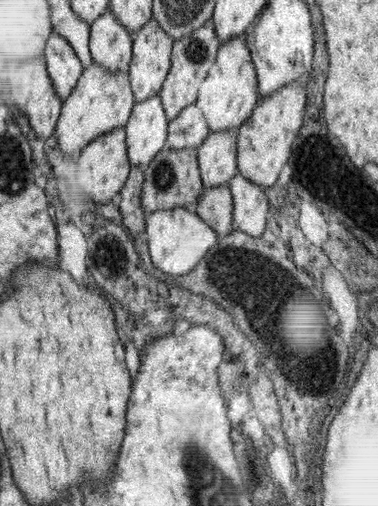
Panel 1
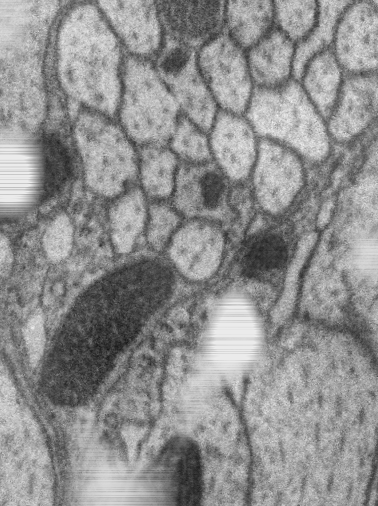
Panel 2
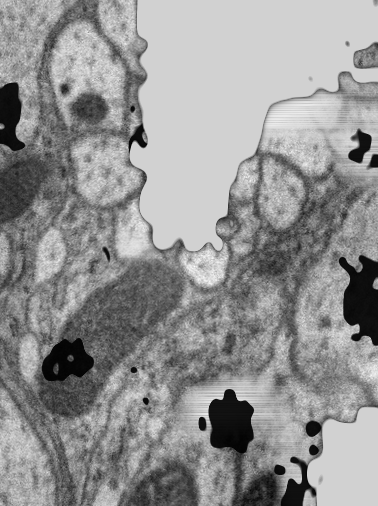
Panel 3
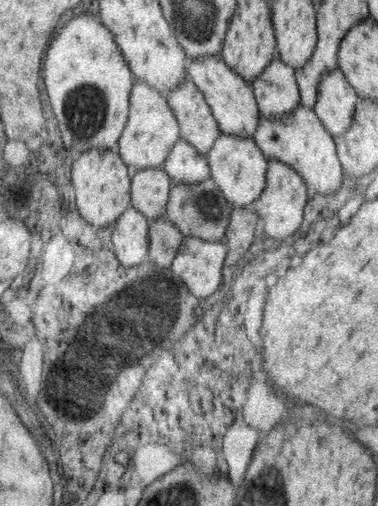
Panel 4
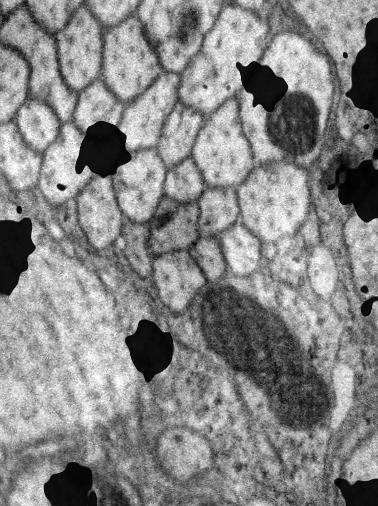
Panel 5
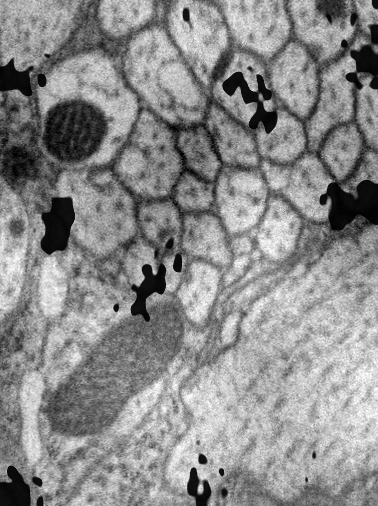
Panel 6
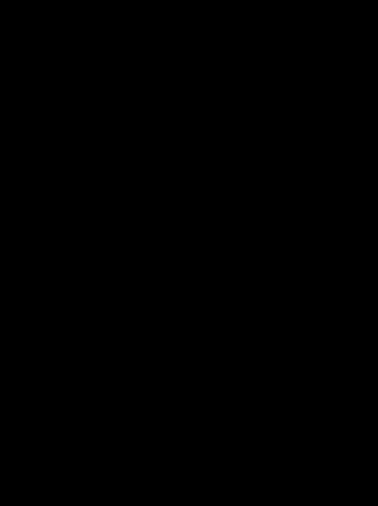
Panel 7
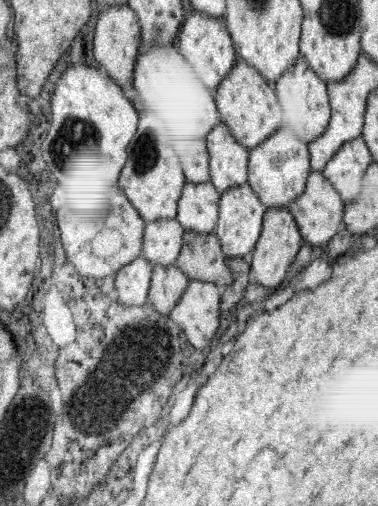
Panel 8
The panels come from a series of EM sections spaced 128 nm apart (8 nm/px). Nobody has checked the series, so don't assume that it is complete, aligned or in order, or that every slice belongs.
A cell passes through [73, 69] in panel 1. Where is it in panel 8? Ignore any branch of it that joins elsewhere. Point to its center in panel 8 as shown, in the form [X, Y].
[346, 170]

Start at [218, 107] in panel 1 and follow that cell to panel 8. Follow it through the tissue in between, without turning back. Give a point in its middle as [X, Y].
[153, 176]

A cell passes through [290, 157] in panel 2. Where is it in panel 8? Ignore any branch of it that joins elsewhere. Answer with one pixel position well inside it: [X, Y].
[281, 240]

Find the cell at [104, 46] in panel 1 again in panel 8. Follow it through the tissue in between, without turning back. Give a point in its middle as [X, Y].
[279, 169]

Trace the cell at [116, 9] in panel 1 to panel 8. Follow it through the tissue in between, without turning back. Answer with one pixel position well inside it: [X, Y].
[251, 108]

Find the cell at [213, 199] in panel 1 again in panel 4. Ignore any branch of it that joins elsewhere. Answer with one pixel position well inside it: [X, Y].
[165, 238]

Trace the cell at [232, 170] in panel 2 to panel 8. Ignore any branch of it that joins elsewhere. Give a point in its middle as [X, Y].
[242, 212]

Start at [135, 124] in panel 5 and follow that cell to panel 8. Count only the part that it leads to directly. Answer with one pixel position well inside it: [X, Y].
[229, 160]

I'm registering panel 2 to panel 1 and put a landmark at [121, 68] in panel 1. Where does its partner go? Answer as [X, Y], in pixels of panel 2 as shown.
[258, 66]

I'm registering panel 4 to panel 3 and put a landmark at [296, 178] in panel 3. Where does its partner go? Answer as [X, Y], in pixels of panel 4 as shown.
[299, 174]

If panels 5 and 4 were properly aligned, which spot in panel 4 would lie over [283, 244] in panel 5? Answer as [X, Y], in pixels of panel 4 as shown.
[94, 242]

